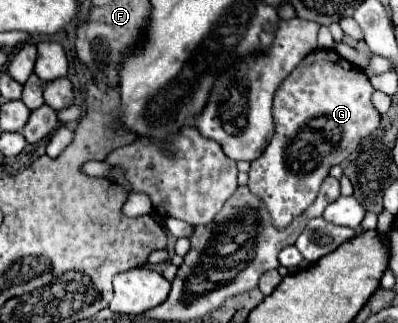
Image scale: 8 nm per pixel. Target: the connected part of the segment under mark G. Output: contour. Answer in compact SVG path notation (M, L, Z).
M314 50L312 54L308 54L276 90L272 106L276 126L274 138L270 140L262 156L250 162L248 188L264 200L278 228L286 228L296 216L300 216L316 200L320 184L328 176L328 170L346 160L362 138L378 130L380 114L372 106L372 92L374 88L366 74L354 64L340 58L334 50Z

